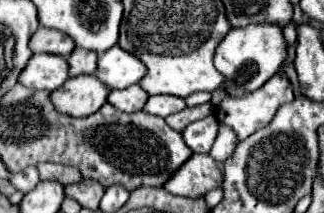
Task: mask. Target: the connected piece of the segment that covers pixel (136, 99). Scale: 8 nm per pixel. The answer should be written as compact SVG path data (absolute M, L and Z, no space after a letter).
M131 85L129 89L123 89L123 91L111 91L107 97L107 101L113 107L117 107L119 111L125 111L125 113L141 111L147 99L149 99L149 93L145 93L139 85Z

